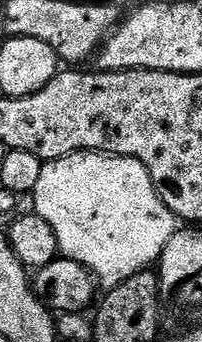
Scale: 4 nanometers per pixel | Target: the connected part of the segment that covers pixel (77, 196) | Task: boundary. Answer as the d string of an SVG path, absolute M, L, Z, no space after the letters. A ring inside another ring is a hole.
M84 151L71 153L56 161L44 161L33 200L34 212L45 219L49 227L53 227L60 254L88 269L92 277L102 284L104 281L107 287L120 285L125 283L125 279L150 270L177 231L177 218L169 211L169 207L165 207L151 172L137 159L117 157L114 153Z

